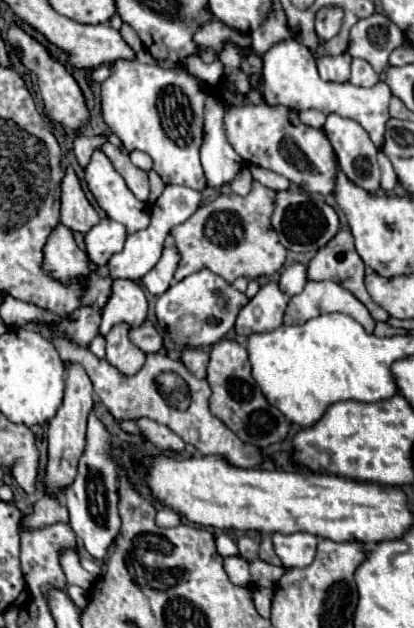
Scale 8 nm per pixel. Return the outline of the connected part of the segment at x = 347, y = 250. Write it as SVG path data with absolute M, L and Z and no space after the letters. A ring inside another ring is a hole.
M339 232L339 234L335 236L335 240L331 240L331 244L323 246L323 248L317 252L317 256L309 262L309 266L307 266L307 276L309 276L309 280L333 280L333 282L337 282L337 284L343 284L343 288L347 288L349 292L353 292L353 294L367 306L367 310L371 312L371 316L373 316L375 320L383 320L383 322L385 322L385 320L391 318L379 304L373 302L373 298L369 296L367 288L365 288L365 284L363 284L365 264L363 264L363 260L359 258L359 254L357 254L357 250L355 250L355 246L353 246L353 236L351 236L351 232Z

